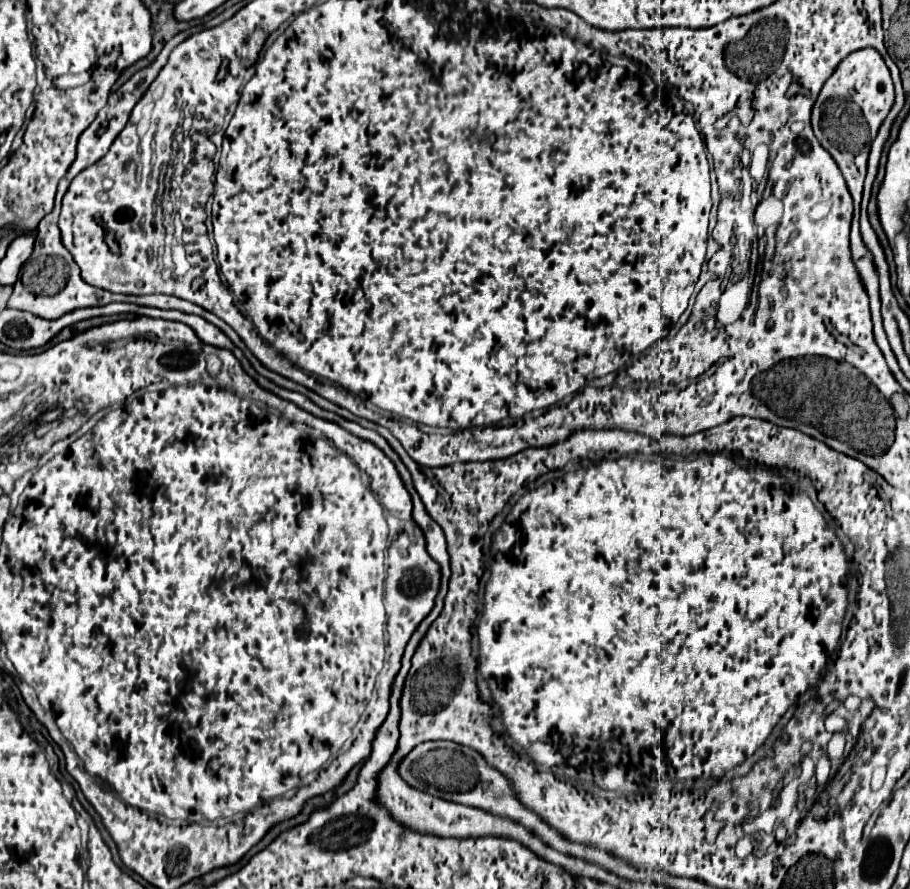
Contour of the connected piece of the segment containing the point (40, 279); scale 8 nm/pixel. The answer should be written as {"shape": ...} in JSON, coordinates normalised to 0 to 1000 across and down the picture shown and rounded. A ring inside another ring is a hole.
{"shape":[[[66,214],[62,220],[62,232],[59,236],[46,245],[46,250],[42,252],[42,263],[40,263],[40,272],[37,272],[37,281],[33,292],[26,295],[24,306],[20,310],[20,317],[15,319],[15,328],[9,337],[11,346],[18,349],[33,349],[35,353],[42,353],[46,358],[66,358],[68,353],[84,349],[88,344],[112,344],[112,342],[121,342],[121,340],[147,340],[147,342],[156,342],[156,344],[169,344],[169,346],[191,346],[191,349],[200,349],[204,353],[218,353],[222,358],[226,358],[229,362],[235,364],[235,353],[220,346],[218,342],[211,342],[207,337],[200,337],[196,333],[187,333],[187,331],[165,331],[165,333],[136,333],[136,331],[123,331],[119,326],[112,324],[101,324],[99,319],[95,319],[88,313],[88,301],[86,297],[79,292],[79,288],[75,286],[73,277],[66,270],[66,256],[64,256],[64,243],[66,243],[66,225],[68,225],[70,216]]]}

